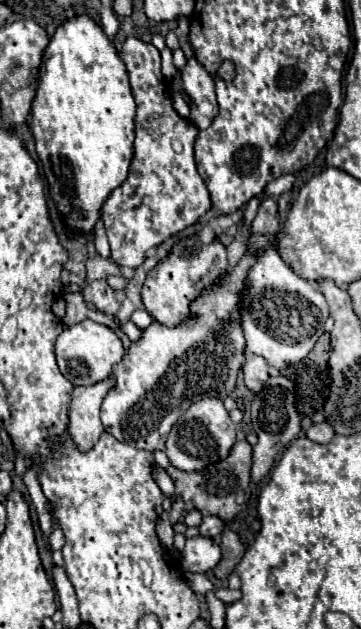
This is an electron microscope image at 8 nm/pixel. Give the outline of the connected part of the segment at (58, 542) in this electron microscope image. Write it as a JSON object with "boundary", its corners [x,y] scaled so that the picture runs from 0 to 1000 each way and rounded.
{"boundary":[[[144,820],[144,849],[139,849],[139,871],[144,874],[166,874],[177,868],[177,849],[172,849],[172,839],[161,836],[161,827]]]}

